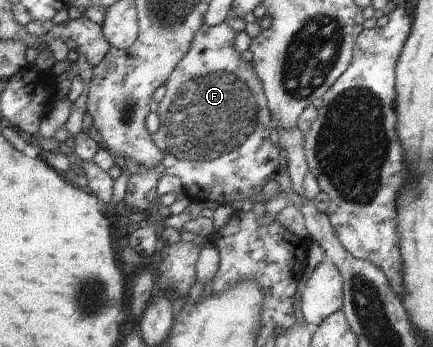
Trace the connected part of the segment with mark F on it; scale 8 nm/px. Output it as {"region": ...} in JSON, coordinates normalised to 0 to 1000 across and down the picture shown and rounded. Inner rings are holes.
{"region":[[[513,66],[503,75],[473,69],[455,95],[453,110],[446,112],[443,144],[413,179],[413,187],[404,196],[395,222],[390,222],[390,233],[383,239],[383,268],[363,314],[370,366],[360,383],[353,383],[353,406],[358,406],[363,424],[372,427],[372,435],[381,438],[381,458],[376,458],[376,470],[367,481],[330,481],[330,476],[319,476],[321,487],[307,504],[298,504],[291,562],[284,571],[289,597],[298,611],[349,611],[360,617],[363,594],[353,588],[353,579],[367,565],[363,556],[365,533],[372,513],[381,507],[413,510],[423,524],[425,553],[434,556],[448,582],[469,579],[492,591],[559,591],[568,576],[580,573],[584,562],[603,556],[614,536],[617,516],[626,510],[626,499],[644,484],[644,441],[649,435],[644,435],[644,424],[626,412],[621,398],[626,395],[626,366],[635,366],[635,346],[628,340],[628,326],[621,314],[610,239],[598,228],[587,182],[582,176],[577,182],[566,176],[557,164],[557,153],[543,141],[543,112],[547,112],[547,92],[538,89],[538,78],[529,78],[524,66]]]}

